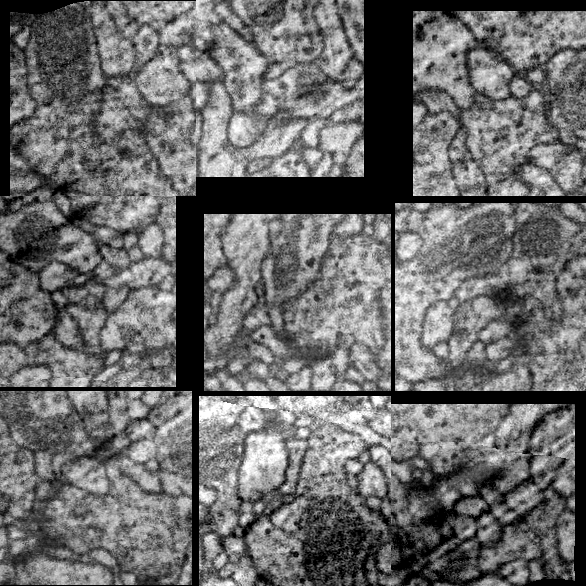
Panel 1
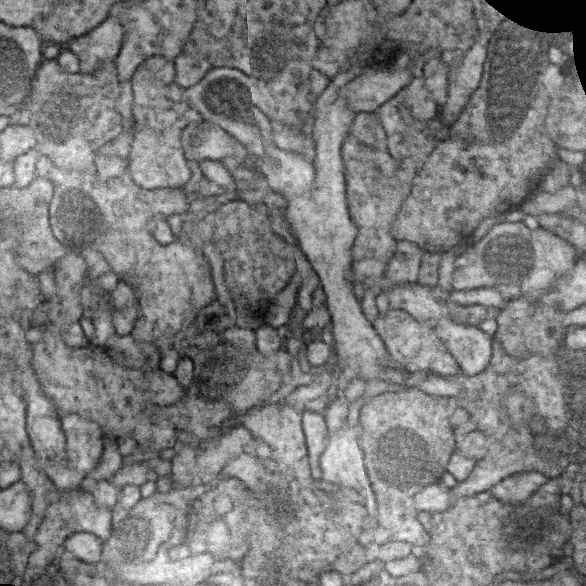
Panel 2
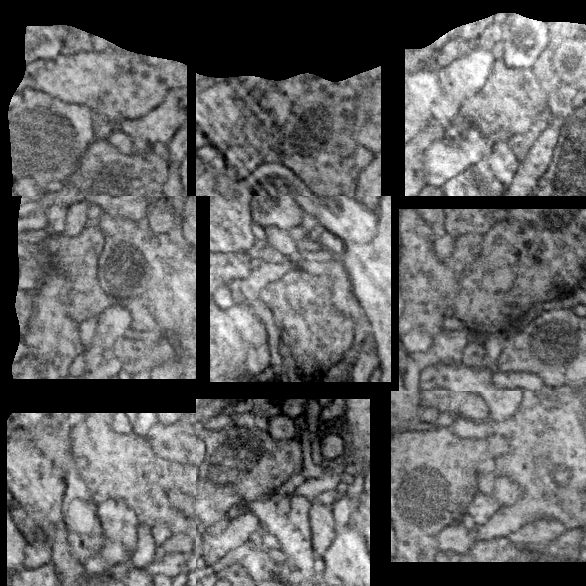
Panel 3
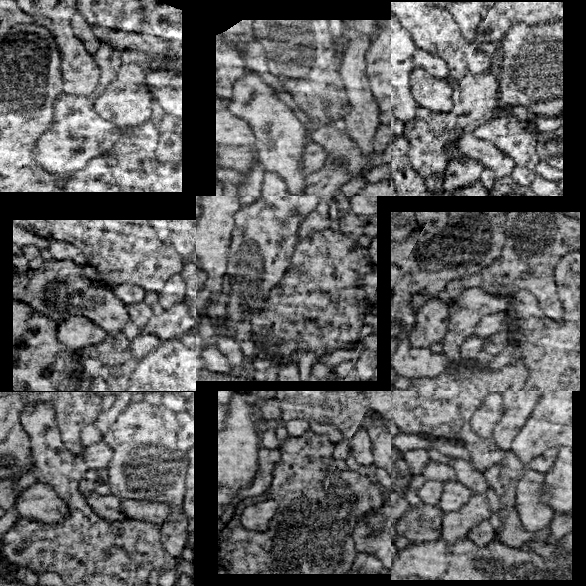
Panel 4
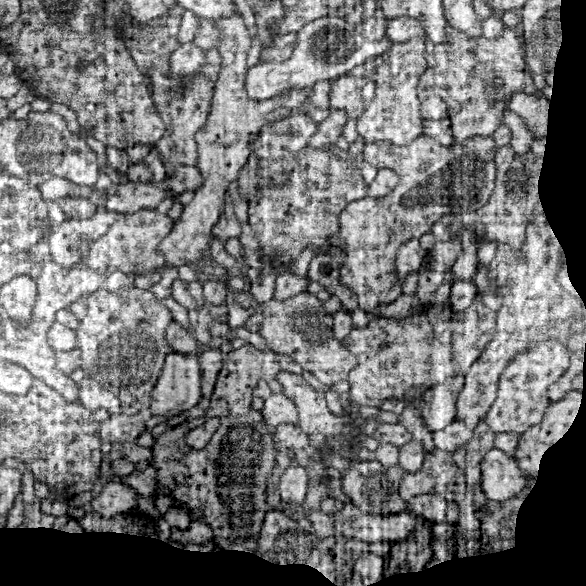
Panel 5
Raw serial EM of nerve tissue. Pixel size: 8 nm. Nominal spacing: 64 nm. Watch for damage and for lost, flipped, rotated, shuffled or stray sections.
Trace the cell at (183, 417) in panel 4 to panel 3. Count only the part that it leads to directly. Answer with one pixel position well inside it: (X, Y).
(340, 511)

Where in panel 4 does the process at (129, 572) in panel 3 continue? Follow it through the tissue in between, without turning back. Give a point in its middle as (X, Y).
(454, 497)

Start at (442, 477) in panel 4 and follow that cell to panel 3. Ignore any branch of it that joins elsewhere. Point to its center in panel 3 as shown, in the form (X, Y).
(172, 565)

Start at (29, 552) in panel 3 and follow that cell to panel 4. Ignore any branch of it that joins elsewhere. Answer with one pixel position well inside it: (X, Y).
(544, 463)

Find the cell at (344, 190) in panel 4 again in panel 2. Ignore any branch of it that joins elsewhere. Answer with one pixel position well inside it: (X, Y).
(236, 155)

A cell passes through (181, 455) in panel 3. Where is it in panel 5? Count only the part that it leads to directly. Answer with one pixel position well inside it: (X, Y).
(407, 306)

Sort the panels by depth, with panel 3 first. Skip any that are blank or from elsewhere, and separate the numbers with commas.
3, 2, 5, 1, 4

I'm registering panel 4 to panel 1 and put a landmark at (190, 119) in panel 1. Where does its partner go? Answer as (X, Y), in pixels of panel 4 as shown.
(153, 142)

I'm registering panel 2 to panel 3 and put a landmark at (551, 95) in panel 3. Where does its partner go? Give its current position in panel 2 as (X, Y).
(477, 12)

